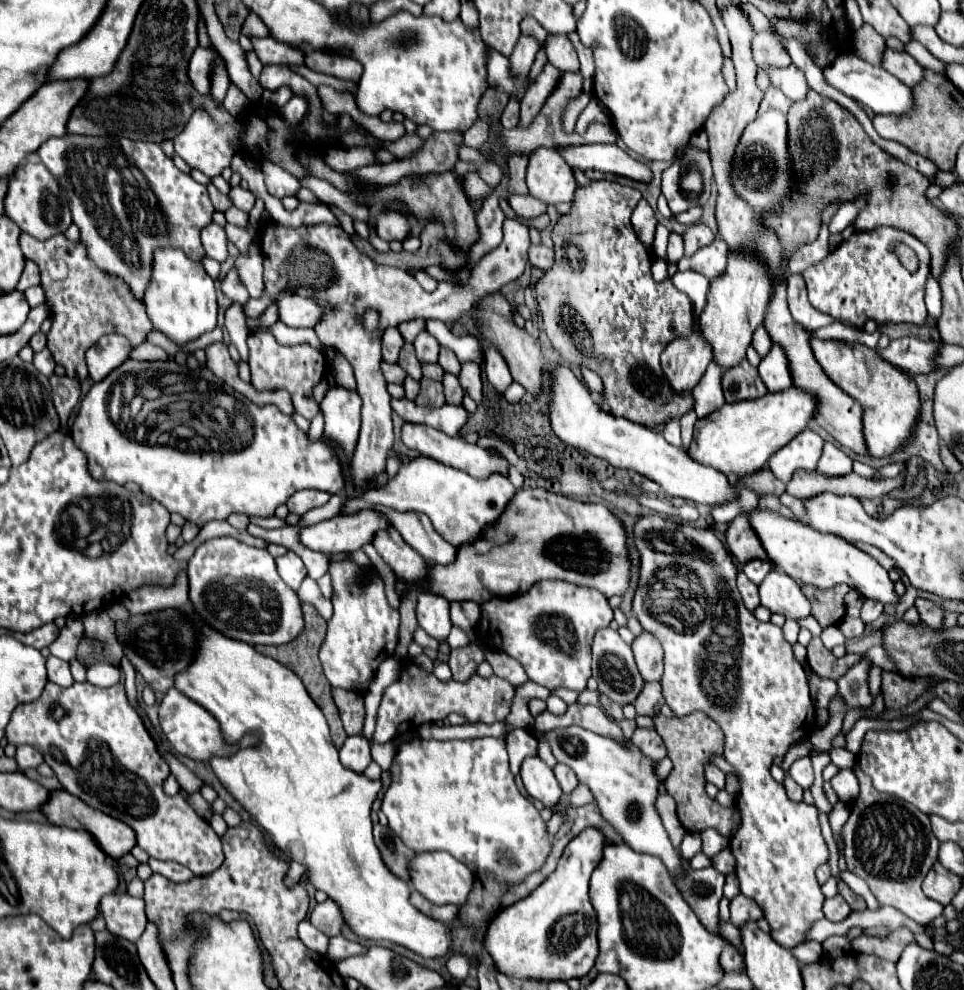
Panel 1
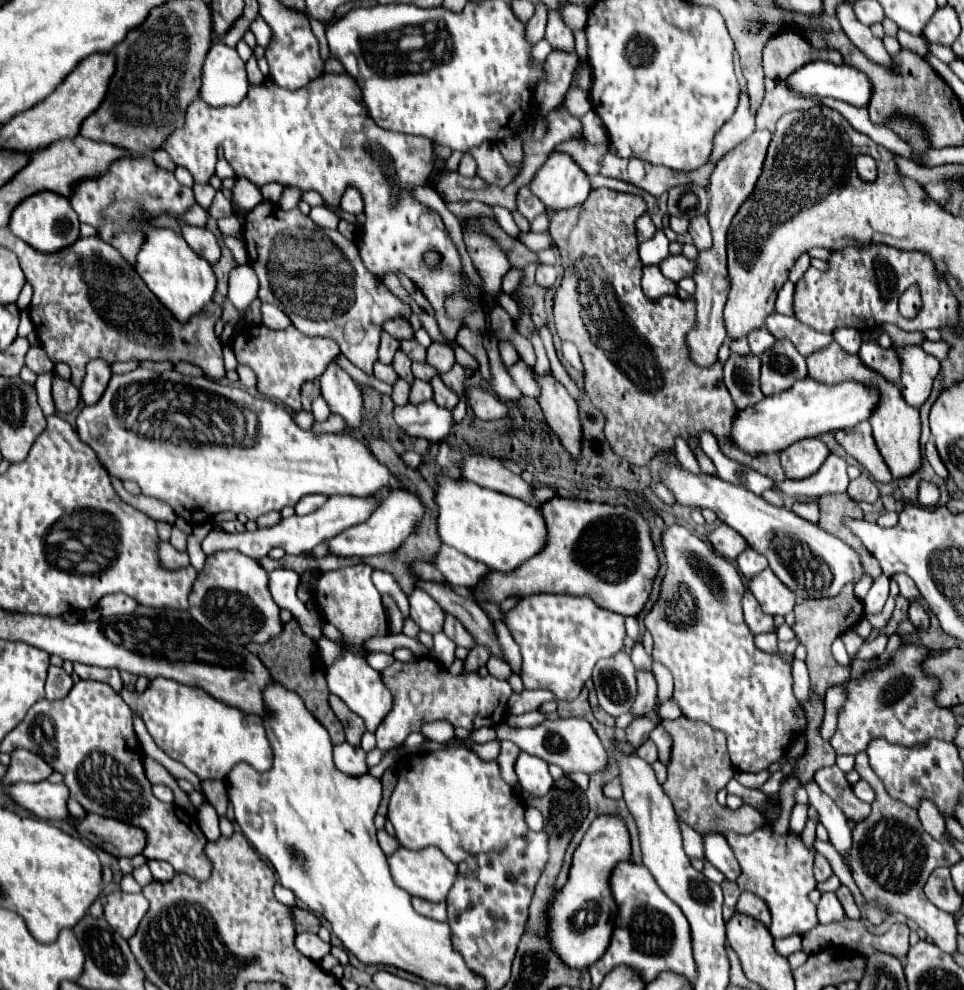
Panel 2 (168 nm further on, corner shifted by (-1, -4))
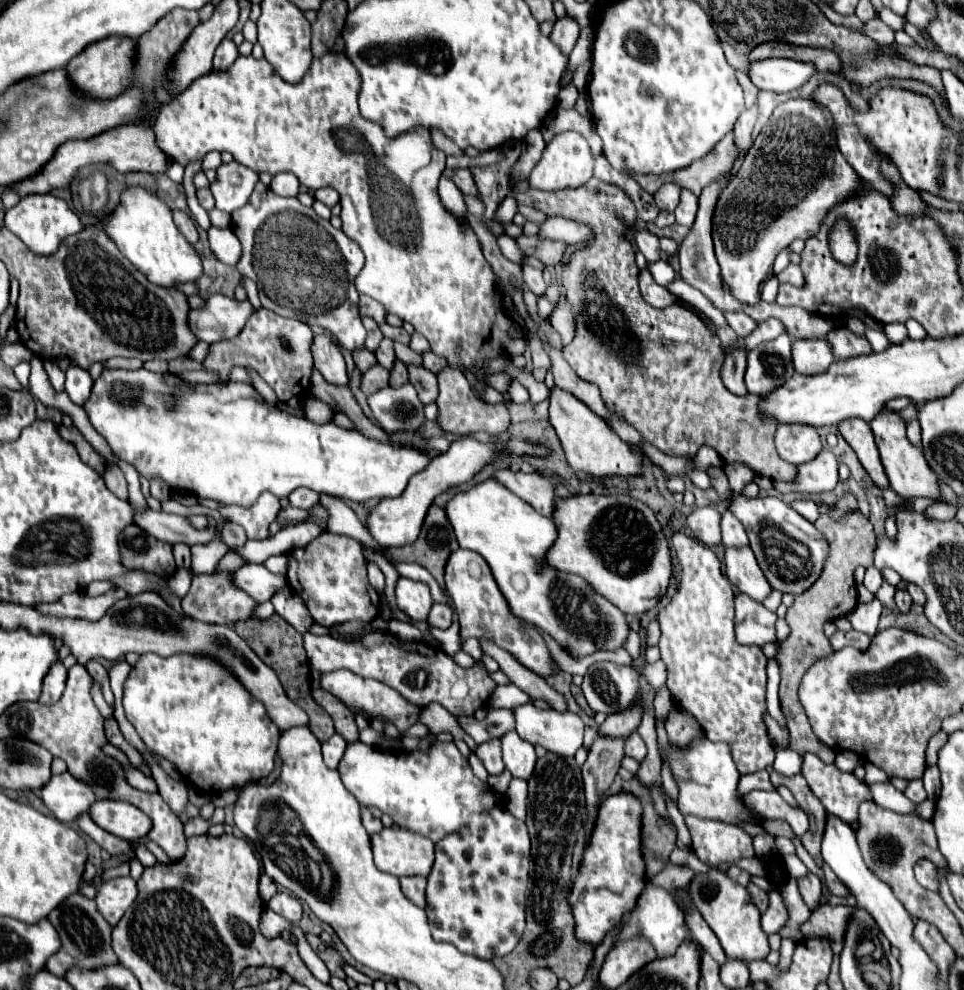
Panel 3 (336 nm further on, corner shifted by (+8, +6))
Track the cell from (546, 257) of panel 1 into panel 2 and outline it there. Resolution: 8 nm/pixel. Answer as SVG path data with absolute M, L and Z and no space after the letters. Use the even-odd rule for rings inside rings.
M539 265L537 267L537 285L543 287L543 289L549 289L553 287L557 279L557 269L555 267L549 267L549 265Z

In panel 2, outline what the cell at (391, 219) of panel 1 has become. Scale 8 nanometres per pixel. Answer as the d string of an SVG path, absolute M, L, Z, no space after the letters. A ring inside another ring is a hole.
M321 75L319 79L311 81L307 87L297 91L281 89L275 81L265 79L259 85L249 83L247 97L235 107L211 107L201 97L197 97L185 115L185 125L175 129L163 143L163 149L169 153L175 165L185 167L195 183L209 183L215 173L215 163L219 153L223 151L229 165L235 169L237 175L251 179L255 185L265 183L279 183L283 187L297 185L303 191L317 191L327 203L339 205L343 193L349 187L361 191L363 211L365 211L365 225L363 233L357 239L357 249L363 259L363 265L375 275L375 279L383 279L387 273L403 273L413 281L413 285L425 295L425 299L435 309L435 321L439 325L441 335L445 341L455 341L457 333L465 327L463 319L451 319L445 311L445 301L457 293L463 293L471 305L471 311L481 307L481 291L473 285L463 269L461 255L451 241L443 219L437 211L419 203L411 191L415 187L429 187L431 173L435 169L435 159L431 151L431 141L425 137L411 137L393 131L379 129L373 119L363 111L363 135L361 135L361 89L351 79L351 75ZM427 251L435 251L441 255L441 261L435 269L429 269L423 261Z

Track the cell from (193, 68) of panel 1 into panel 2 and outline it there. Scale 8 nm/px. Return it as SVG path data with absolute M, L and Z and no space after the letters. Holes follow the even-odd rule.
M213 43L203 65L203 99L213 107L237 105L247 95L247 85L245 63L237 51L225 43Z

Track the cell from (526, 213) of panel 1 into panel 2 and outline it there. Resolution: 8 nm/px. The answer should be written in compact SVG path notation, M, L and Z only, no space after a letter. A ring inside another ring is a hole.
M521 187L521 191L517 193L517 211L529 221L533 221L537 215L545 211L545 205L531 193L529 187Z

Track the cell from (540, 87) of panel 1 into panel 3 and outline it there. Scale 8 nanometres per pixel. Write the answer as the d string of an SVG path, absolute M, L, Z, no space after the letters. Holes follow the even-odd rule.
M564 17L564 19L558 19L554 23L554 29L550 33L550 39L568 57L568 53L574 49L574 43L578 39L578 31L580 29L578 29L576 21L570 19L570 17Z

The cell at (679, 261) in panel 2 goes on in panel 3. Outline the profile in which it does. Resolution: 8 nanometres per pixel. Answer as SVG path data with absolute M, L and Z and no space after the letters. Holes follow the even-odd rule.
M646 229L644 231L636 231L634 233L634 243L644 253L644 257L646 257L648 263L660 261L660 245L658 245L654 233L650 233Z

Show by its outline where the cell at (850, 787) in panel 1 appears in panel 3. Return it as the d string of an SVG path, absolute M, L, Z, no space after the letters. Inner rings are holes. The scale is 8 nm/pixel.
M890 781L888 783L872 783L868 785L868 791L872 795L872 801L880 805L882 809L890 809L894 813L904 813L904 815L914 815L916 805L904 797L902 791L898 791Z

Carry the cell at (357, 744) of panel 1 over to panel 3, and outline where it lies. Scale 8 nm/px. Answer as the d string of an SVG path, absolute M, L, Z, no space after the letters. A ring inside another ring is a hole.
M334 733L326 743L322 743L322 757L324 757L324 763L330 767L330 769L336 769L344 751L346 751L348 743L338 735Z

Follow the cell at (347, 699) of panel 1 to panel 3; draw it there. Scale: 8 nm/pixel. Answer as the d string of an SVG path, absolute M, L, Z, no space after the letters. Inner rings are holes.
M312 689L312 697L316 699L318 705L322 705L330 713L330 717L334 719L336 731L348 743L356 743L358 741L358 727L354 721L354 713L350 709L346 709L346 705L342 705L342 701L338 701L334 695L326 693L324 689Z

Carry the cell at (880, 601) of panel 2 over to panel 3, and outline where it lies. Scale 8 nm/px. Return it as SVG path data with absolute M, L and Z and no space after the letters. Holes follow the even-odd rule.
M868 567L868 569L866 569L866 577L864 577L864 587L866 587L870 593L876 593L876 591L880 589L880 585L882 585L882 575L880 575L880 571L874 569L874 567Z

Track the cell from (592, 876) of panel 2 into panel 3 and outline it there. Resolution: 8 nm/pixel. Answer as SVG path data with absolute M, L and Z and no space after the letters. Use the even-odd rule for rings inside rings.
M618 793L606 797L590 831L584 847L578 875L574 877L568 893L568 907L574 915L574 935L580 943L592 947L622 921L622 917L634 907L644 887L644 861L640 857L640 801L630 793Z

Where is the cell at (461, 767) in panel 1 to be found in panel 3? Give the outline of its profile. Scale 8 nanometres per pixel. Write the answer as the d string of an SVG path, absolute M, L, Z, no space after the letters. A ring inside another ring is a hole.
M362 741L350 743L340 765L338 773L342 777L344 787L364 805L364 807L378 807L382 813L390 815L392 821L408 829L412 833L418 833L422 837L428 837L430 841L438 843L450 833L458 833L464 827L468 827L470 817L476 813L488 813L500 805L498 793L484 781L480 781L468 763L468 759L458 751L458 747L450 743L436 743L426 751L380 751L376 747L364 745Z

